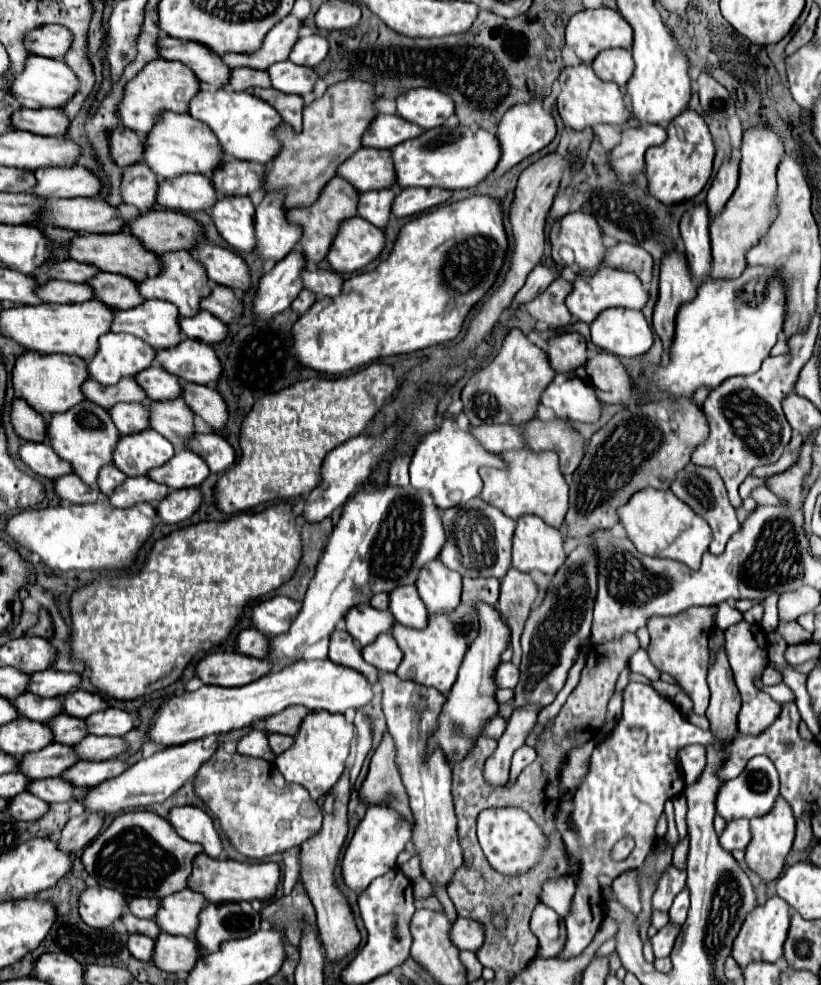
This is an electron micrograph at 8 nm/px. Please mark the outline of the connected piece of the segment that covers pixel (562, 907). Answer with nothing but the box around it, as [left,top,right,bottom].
[541,876,575,916]

